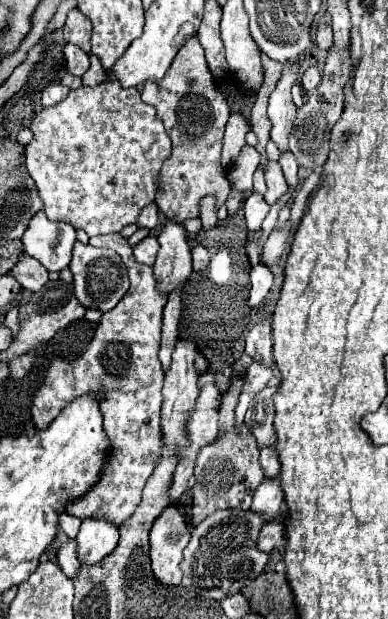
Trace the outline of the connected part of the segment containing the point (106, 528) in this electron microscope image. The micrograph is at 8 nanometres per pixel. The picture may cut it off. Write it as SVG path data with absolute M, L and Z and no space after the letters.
M83 520L81 530L75 538L77 542L77 558L81 564L97 564L101 562L119 542L119 528L109 522L93 522Z

